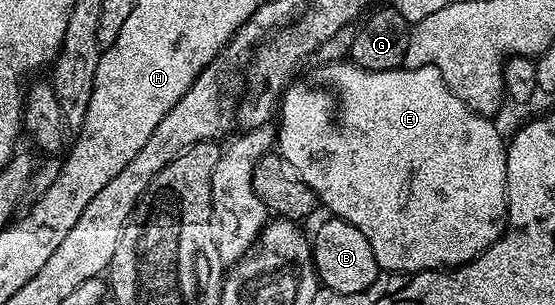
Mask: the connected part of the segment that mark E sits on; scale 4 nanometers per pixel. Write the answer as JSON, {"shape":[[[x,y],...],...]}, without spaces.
{"shape":[[[335,60],[323,64],[304,82],[292,81],[277,106],[277,150],[284,162],[315,194],[320,203],[331,209],[330,213],[359,228],[376,256],[380,271],[400,270],[403,276],[418,274],[420,270],[446,270],[466,266],[477,256],[503,237],[507,229],[507,147],[490,117],[476,114],[448,88],[436,66],[416,66],[398,70],[373,72],[355,65],[350,60]]]}

